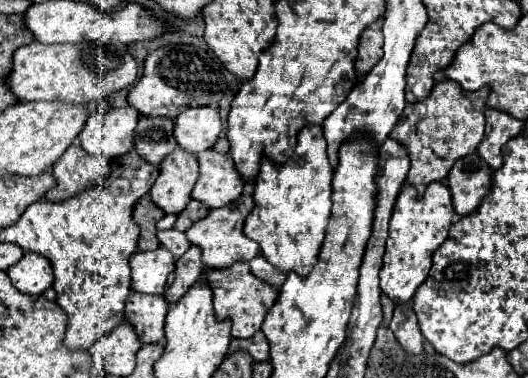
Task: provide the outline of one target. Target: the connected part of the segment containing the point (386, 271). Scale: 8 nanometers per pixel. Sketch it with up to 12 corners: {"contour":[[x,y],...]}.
{"contour":[[403,185],[389,221],[381,293],[409,303],[447,239],[447,185]]}

